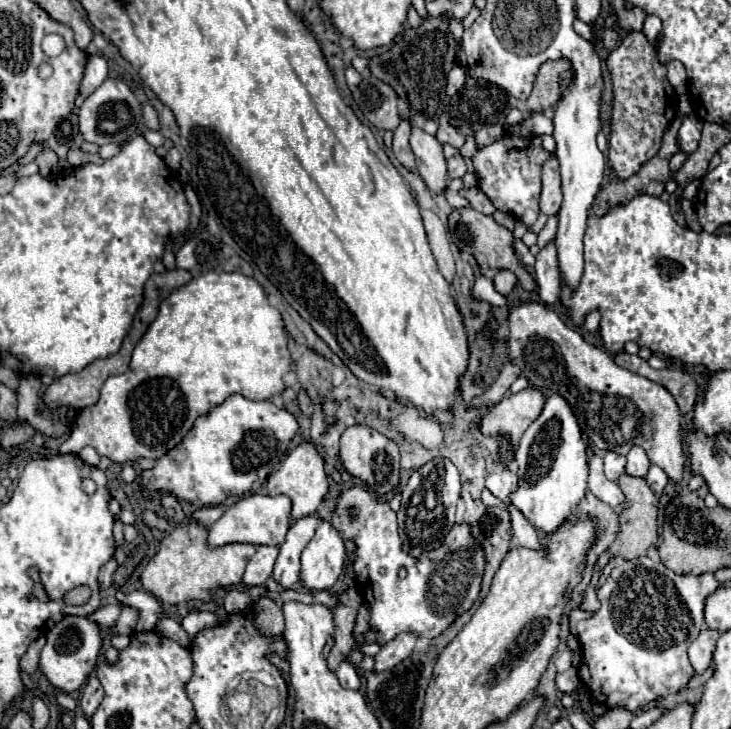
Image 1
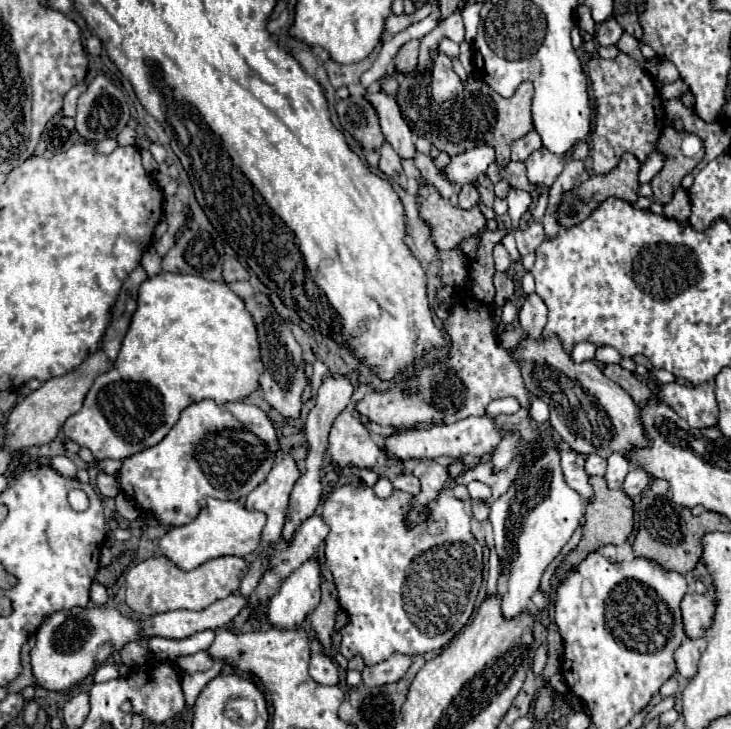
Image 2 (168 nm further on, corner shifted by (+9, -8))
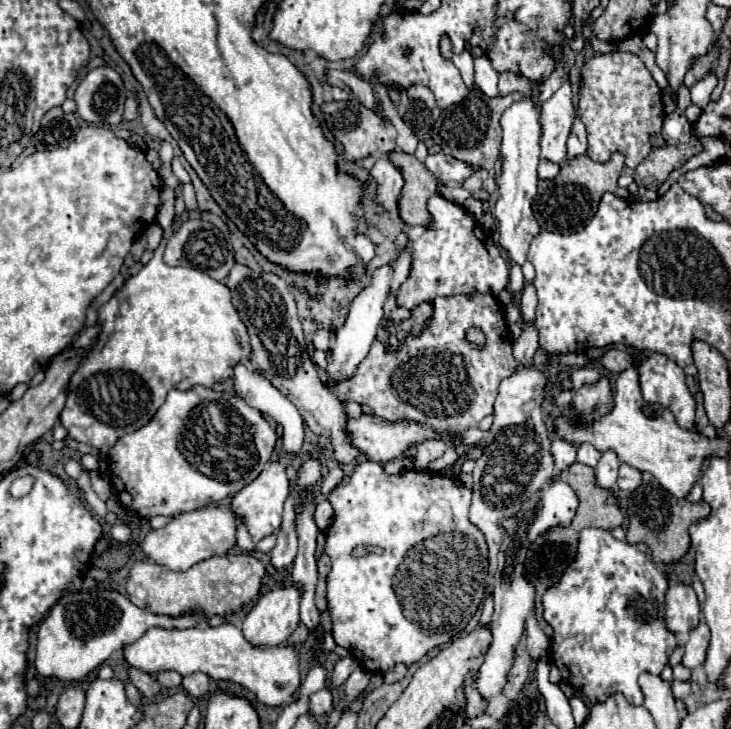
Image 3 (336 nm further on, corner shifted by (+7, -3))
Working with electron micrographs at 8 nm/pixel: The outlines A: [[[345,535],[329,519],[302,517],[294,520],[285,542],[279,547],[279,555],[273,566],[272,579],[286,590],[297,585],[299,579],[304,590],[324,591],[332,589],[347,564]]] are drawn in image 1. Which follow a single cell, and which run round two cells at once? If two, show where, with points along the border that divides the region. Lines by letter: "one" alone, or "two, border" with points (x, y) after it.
A: two, border (320, 520), (313, 536), (300, 554), (300, 578)

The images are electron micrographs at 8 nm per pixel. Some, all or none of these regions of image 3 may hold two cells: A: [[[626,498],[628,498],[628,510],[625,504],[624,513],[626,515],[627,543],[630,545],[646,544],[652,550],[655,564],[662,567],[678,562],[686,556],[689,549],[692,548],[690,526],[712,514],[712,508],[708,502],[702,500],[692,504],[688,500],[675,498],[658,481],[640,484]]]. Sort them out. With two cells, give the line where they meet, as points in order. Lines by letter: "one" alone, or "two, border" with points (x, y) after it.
A: one

